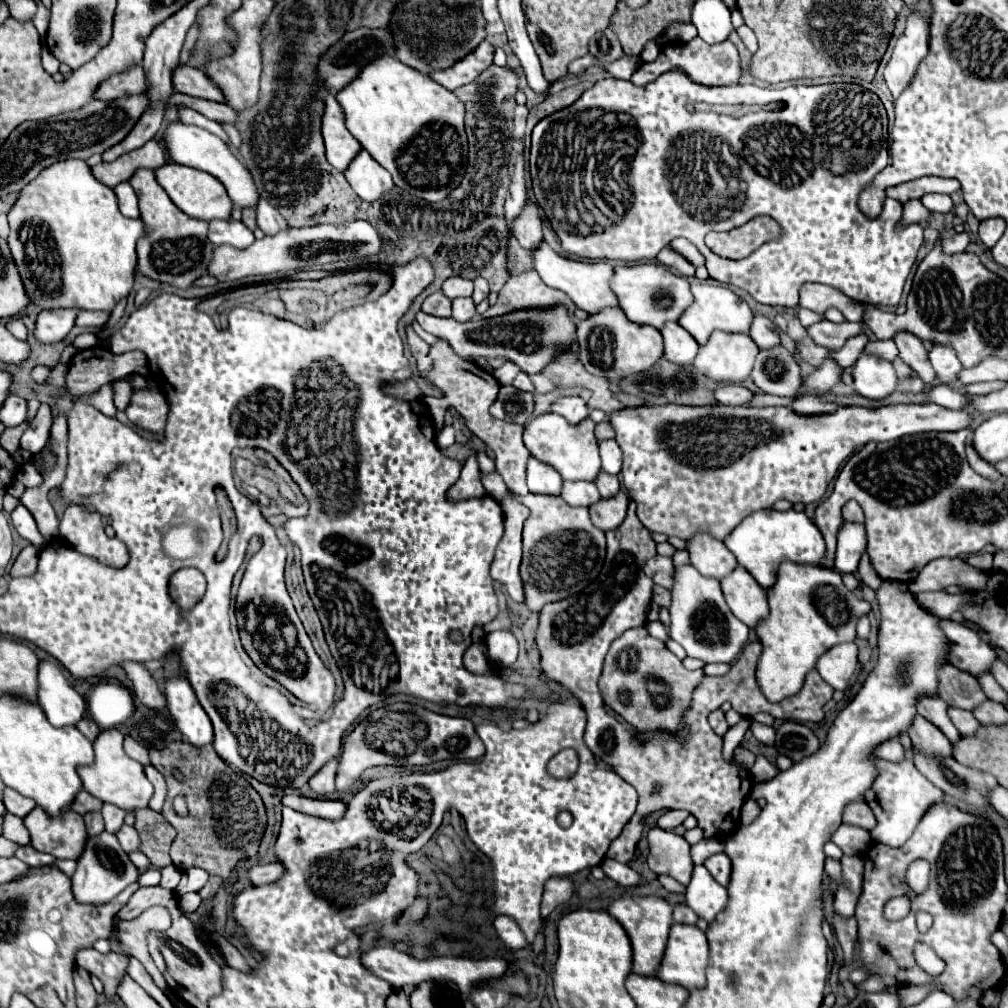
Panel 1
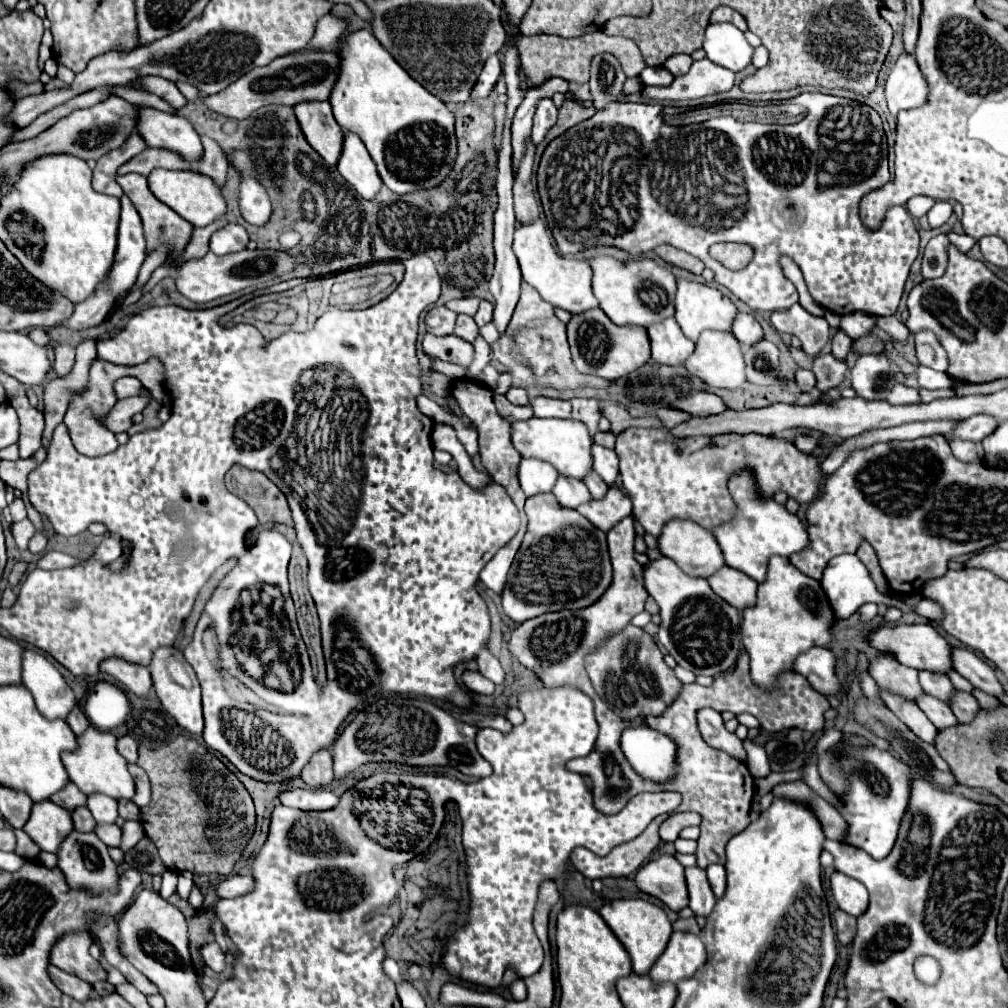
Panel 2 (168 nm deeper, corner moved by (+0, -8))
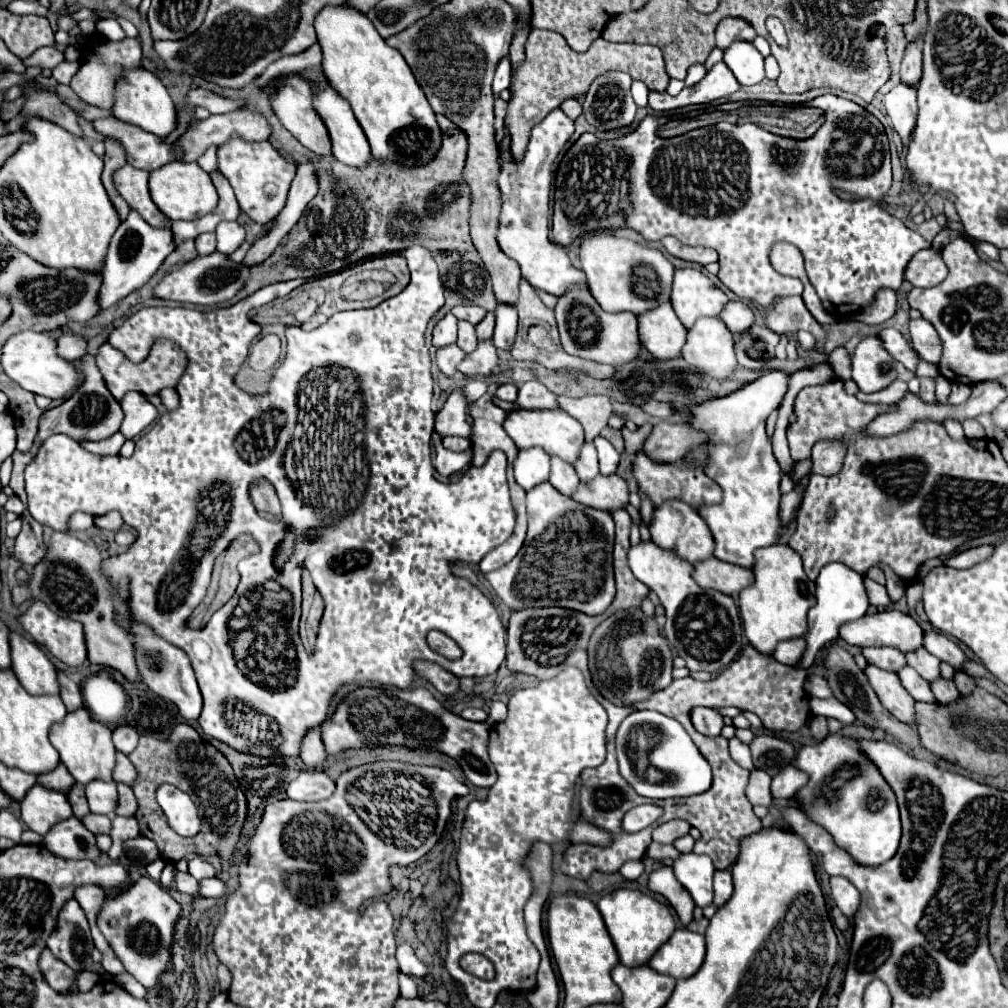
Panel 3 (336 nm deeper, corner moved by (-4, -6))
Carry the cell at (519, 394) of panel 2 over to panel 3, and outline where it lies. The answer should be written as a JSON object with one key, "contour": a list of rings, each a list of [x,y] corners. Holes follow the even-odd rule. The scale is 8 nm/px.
{"contour":[[[501,384],[497,388],[495,396],[501,400],[507,400],[507,402],[515,402],[517,400],[517,388],[515,388],[515,384]]]}

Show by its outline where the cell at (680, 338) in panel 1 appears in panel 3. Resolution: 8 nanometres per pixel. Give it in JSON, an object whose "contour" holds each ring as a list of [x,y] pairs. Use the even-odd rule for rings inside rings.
{"contour":[[[661,302],[657,308],[637,316],[639,342],[655,358],[669,360],[681,354],[687,328],[681,326],[671,302]]]}

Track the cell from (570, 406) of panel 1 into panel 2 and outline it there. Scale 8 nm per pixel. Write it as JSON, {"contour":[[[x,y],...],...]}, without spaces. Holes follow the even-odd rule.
{"contour":[[[537,398],[531,406],[537,418],[571,418],[571,402],[567,400]]]}

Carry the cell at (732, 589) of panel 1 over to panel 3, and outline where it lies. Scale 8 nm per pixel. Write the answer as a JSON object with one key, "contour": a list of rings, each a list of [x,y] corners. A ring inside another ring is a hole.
{"contour":[[[707,558],[693,564],[693,580],[703,588],[721,590],[725,594],[739,594],[745,586],[753,584],[753,572],[717,558]]]}

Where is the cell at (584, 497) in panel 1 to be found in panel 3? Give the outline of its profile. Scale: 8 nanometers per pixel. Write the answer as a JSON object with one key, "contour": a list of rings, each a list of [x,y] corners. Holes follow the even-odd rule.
{"contour":[[[557,456],[551,458],[551,474],[549,474],[549,482],[561,490],[561,494],[571,496],[573,490],[579,486],[579,478],[577,472],[573,470],[573,466]]]}

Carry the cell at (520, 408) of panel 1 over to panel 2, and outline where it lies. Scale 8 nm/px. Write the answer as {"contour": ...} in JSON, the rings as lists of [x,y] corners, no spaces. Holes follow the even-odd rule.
{"contour":[[[495,394],[495,406],[497,406],[499,416],[505,418],[509,424],[519,422],[519,420],[529,420],[533,416],[531,406],[515,406],[503,394]]]}

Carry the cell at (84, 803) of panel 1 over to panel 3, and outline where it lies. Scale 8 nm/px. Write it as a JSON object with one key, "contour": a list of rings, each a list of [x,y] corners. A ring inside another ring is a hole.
{"contour":[[[57,764],[57,770],[45,772],[37,776],[37,782],[49,790],[59,790],[59,792],[67,792],[69,786],[75,784],[73,776],[69,774],[69,770],[65,770],[63,764]]]}

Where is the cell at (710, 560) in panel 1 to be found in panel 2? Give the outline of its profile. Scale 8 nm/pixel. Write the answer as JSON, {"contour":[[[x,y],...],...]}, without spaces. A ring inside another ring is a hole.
{"contour":[[[671,520],[665,526],[665,534],[659,536],[659,550],[667,558],[675,560],[677,566],[693,578],[695,576],[697,578],[709,578],[709,576],[713,576],[713,572],[717,572],[725,566],[725,558],[723,558],[723,552],[717,544],[715,536],[709,530],[697,526],[689,520]]]}

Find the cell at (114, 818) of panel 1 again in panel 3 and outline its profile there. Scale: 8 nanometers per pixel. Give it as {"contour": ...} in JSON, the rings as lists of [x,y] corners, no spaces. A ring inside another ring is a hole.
{"contour":[[[91,780],[87,784],[87,802],[89,810],[95,814],[113,814],[117,808],[117,784]]]}

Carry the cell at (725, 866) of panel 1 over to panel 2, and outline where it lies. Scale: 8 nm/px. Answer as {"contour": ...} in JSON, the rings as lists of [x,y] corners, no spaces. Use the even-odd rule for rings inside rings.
{"contour":[[[721,864],[709,866],[707,876],[709,876],[709,884],[711,884],[715,896],[721,898],[725,894],[725,866],[721,866]]]}

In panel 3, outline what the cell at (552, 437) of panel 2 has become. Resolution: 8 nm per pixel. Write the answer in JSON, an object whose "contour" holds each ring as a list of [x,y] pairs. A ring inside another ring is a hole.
{"contour":[[[523,408],[511,410],[503,422],[503,428],[513,438],[517,448],[541,446],[547,454],[559,456],[571,464],[577,460],[581,442],[585,442],[581,424],[561,408],[555,408],[555,410],[523,410]]]}

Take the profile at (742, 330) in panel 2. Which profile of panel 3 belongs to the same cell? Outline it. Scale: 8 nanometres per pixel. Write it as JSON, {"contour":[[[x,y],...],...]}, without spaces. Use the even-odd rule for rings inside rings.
{"contour":[[[741,300],[727,302],[719,316],[721,316],[725,326],[733,334],[741,334],[741,330],[747,330],[749,324],[753,324],[753,312],[751,312],[751,308],[745,302],[741,302]]]}

